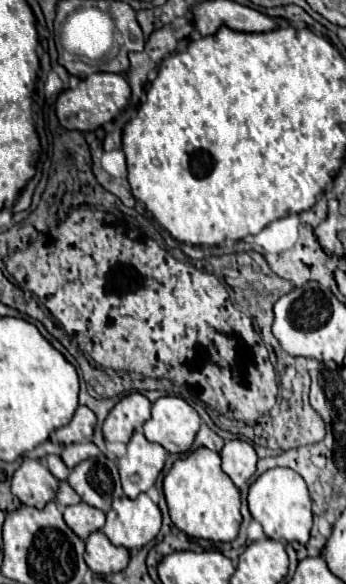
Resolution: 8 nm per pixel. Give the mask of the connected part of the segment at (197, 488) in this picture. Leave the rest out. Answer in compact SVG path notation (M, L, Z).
M199 447L177 459L163 479L163 495L171 521L183 533L211 541L233 541L237 537L241 525L241 497L231 477L223 473L217 451Z

